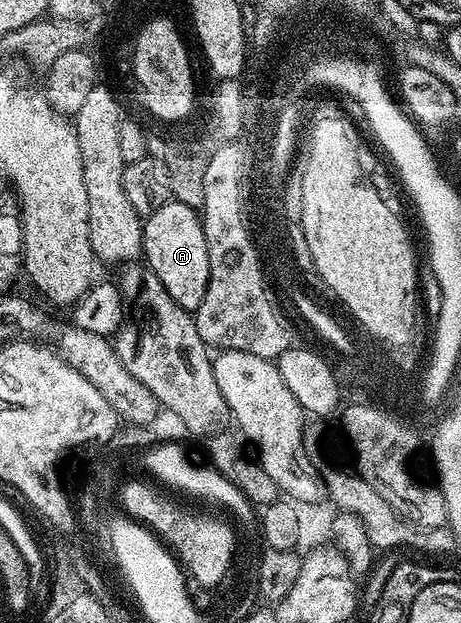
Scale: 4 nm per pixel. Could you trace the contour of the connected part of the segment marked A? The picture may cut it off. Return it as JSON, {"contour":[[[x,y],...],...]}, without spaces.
{"contour":[[[173,198],[146,217],[143,220],[141,256],[146,267],[150,268],[153,274],[157,274],[161,286],[169,290],[169,298],[173,298],[173,302],[188,310],[198,308],[207,289],[207,279],[211,271],[203,220],[194,207]]]}

